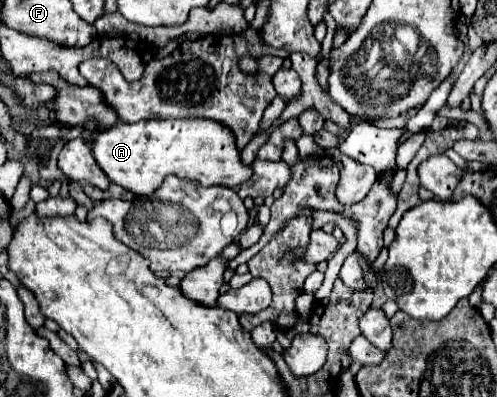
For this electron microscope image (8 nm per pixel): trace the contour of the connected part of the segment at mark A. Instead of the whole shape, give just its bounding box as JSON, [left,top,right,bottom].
[91,119,251,195]

